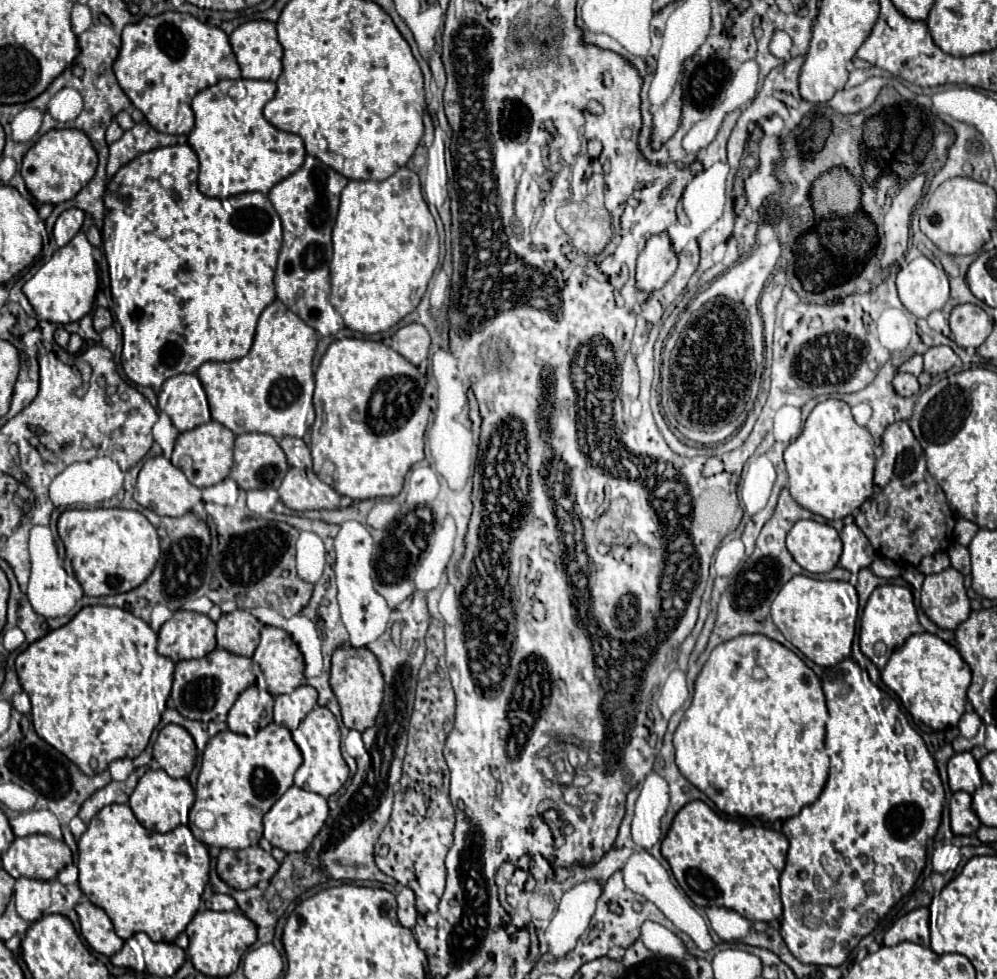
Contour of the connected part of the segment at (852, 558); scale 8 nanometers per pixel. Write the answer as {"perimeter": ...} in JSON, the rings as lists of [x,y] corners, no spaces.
{"perimeter":[[[846,522],[846,526],[840,532],[840,538],[844,544],[844,550],[840,556],[842,568],[856,574],[862,568],[868,568],[872,564],[872,560],[876,558],[876,550],[870,546],[868,538],[854,522]]]}

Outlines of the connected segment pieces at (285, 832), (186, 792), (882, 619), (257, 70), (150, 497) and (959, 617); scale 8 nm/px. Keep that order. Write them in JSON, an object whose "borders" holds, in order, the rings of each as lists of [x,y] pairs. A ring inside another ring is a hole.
{"borders":[[[[290,786],[280,800],[276,800],[276,804],[262,816],[262,826],[264,826],[264,838],[284,850],[284,852],[304,852],[312,838],[320,832],[320,828],[324,826],[328,818],[328,804],[326,798],[316,794],[316,792],[308,792],[302,790],[298,786]]],[[[148,770],[138,780],[138,786],[130,796],[130,808],[134,816],[144,828],[152,832],[170,832],[176,826],[187,825],[192,804],[194,804],[194,789],[188,784],[188,780],[184,778],[174,780],[164,770]]],[[[884,584],[884,586],[878,586],[864,610],[862,610],[862,618],[860,618],[860,648],[862,652],[878,666],[878,668],[884,668],[884,664],[888,662],[890,654],[902,646],[902,642],[906,642],[908,636],[912,634],[918,634],[922,632],[924,628],[920,626],[918,622],[918,614],[916,614],[916,606],[912,602],[912,592],[906,588],[906,586],[896,586],[896,584]],[[882,642],[886,646],[884,654],[878,654],[876,652],[876,644]]],[[[252,20],[230,34],[230,44],[242,70],[242,78],[276,80],[282,72],[282,48],[274,22]]],[[[154,456],[144,462],[144,466],[138,474],[134,500],[138,504],[154,510],[160,516],[182,516],[182,514],[190,512],[194,508],[194,504],[202,502],[202,492],[194,484],[190,484],[188,478],[184,476],[184,472],[178,466],[174,466],[168,458]]],[[[954,568],[928,574],[922,584],[922,610],[942,630],[954,630],[964,622],[970,614],[970,600],[962,574]]]]}

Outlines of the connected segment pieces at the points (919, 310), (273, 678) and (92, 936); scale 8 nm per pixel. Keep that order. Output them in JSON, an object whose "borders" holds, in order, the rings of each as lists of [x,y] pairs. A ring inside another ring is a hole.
{"borders":[[[[920,256],[902,268],[896,286],[900,302],[918,318],[926,318],[930,312],[940,310],[950,298],[946,272],[926,256]]],[[[264,626],[260,634],[260,644],[252,656],[252,660],[258,664],[261,672],[256,678],[256,686],[259,690],[266,690],[272,696],[292,692],[304,682],[304,658],[294,640],[286,630],[274,628],[274,626]]],[[[82,898],[76,906],[76,914],[80,918],[80,932],[94,952],[112,956],[122,948],[124,940],[116,936],[112,920],[108,918],[108,914],[102,908],[98,908],[92,902],[88,902],[86,898]]]]}

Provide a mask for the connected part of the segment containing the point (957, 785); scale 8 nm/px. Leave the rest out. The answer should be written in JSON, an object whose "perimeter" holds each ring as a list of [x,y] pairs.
{"perimeter":[[[960,752],[954,754],[948,760],[948,784],[950,790],[964,790],[968,794],[972,794],[978,786],[980,786],[980,770],[978,770],[978,762],[974,760],[974,756],[970,752]]]}

